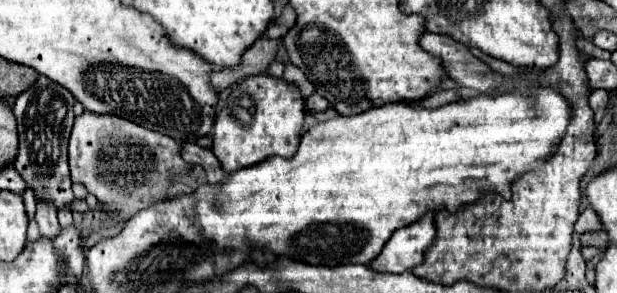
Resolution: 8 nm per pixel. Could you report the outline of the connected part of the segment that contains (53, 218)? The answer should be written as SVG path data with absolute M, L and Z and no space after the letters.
M37 200L37 212L35 212L35 220L39 224L41 236L53 236L57 234L57 230L61 228L57 222L57 210L53 206L53 202L49 200Z

